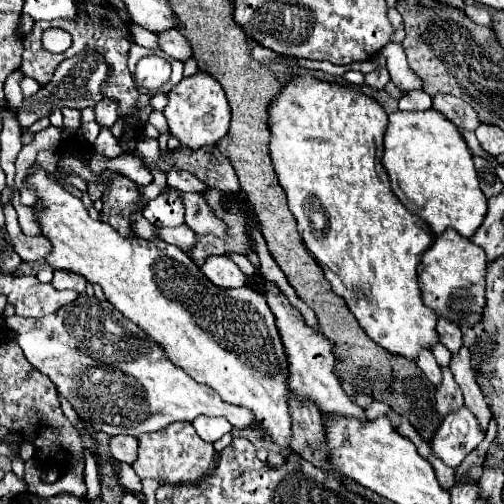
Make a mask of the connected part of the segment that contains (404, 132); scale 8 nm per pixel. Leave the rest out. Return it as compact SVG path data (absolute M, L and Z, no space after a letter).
M435 109L391 113L381 163L389 173L397 199L411 213L425 219L437 235L451 227L463 237L471 237L483 223L487 197L479 187L471 151L463 135L443 113Z

